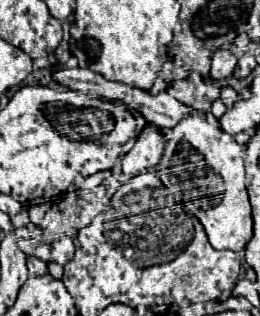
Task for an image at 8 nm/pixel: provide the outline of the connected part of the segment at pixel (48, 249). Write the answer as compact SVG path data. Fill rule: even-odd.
M25 236L25 238L19 238L17 244L27 254L39 256L45 262L67 264L73 258L73 254L75 254L75 240L69 238L69 236L65 236L65 238L61 238L61 240L53 242L53 244L35 244L29 236Z

